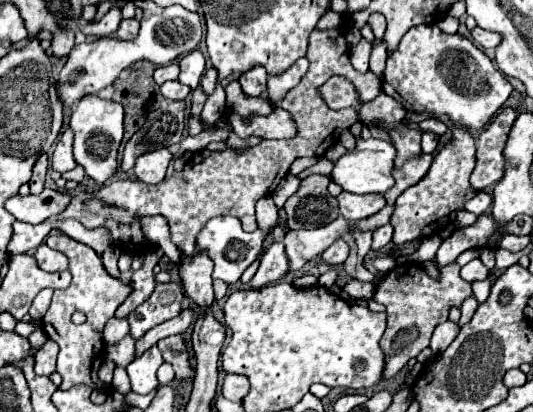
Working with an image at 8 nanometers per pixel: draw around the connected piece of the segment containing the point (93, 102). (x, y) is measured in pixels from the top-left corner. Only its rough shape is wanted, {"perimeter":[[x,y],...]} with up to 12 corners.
{"perimeter":[[86,96],[72,110],[74,160],[96,186],[118,170],[122,104]]}

